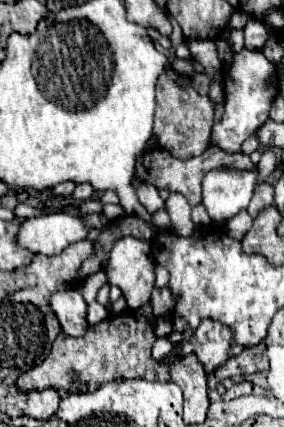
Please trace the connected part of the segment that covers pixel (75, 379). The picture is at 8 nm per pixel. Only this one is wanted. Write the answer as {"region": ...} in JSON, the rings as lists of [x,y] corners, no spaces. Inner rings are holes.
{"region":[[[125,312],[119,316],[111,316],[95,326],[89,326],[87,332],[79,338],[73,336],[65,336],[65,332],[61,332],[57,336],[57,340],[53,342],[53,348],[49,352],[49,356],[43,360],[43,364],[31,368],[29,372],[23,372],[17,378],[17,386],[25,392],[29,390],[43,390],[43,388],[55,388],[55,390],[63,390],[63,392],[85,392],[85,390],[95,390],[97,386],[111,382],[111,380],[121,380],[121,378],[147,378],[151,380],[151,368],[155,370],[157,366],[153,366],[153,358],[151,358],[151,346],[155,344],[157,336],[153,332],[153,324],[147,320],[139,320],[133,316],[133,312]]]}

